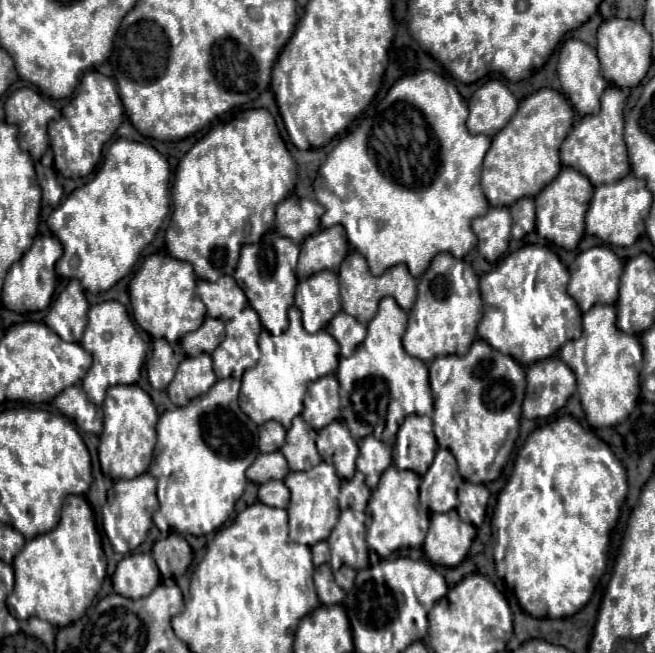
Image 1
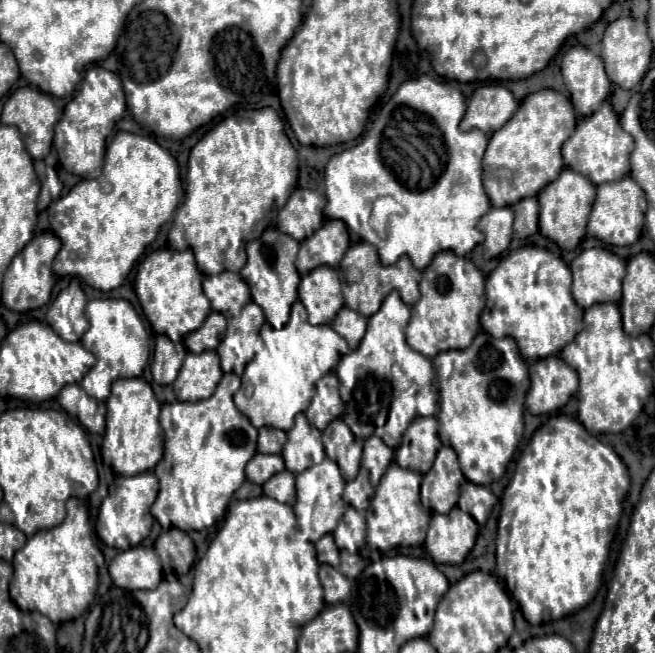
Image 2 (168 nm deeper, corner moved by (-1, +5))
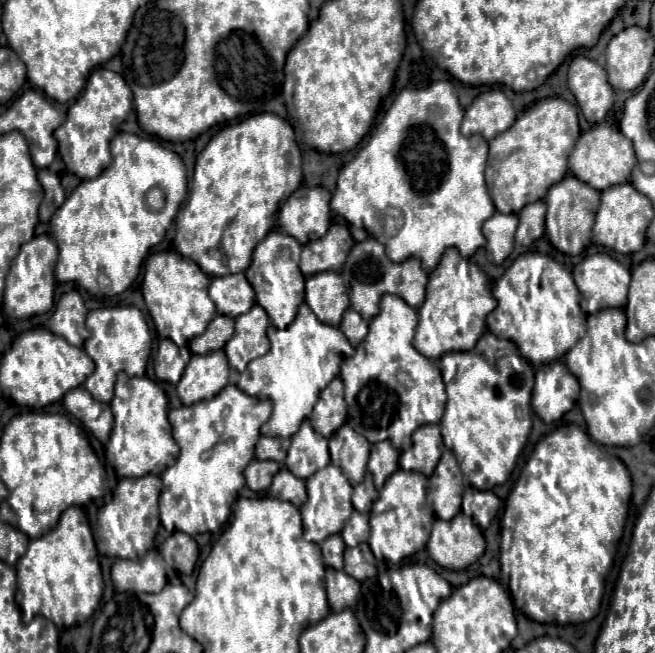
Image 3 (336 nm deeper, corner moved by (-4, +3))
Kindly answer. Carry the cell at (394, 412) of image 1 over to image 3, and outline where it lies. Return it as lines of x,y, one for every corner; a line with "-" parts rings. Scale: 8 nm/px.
384,295
380,301
380,313
370,321
370,333
356,349
356,355
344,359
340,371
346,401
350,401
352,393
354,397
364,397
364,391
372,391
374,401
382,401
380,409
390,417
388,429
382,431
384,435
388,433
388,439
382,441
392,441
398,451
412,447
414,429
426,423
440,423
446,407
446,390
440,369
412,345
416,323
418,311
414,307
404,303
398,295

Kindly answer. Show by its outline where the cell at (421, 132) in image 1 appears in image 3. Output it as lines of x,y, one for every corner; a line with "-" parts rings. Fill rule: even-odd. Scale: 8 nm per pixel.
436,81
432,83
430,87
426,89
402,89
398,93
398,97
394,99
392,107
388,109
388,113
384,115
382,123
376,127
376,131
372,133
372,139
366,143
366,147
350,161
342,167
340,175
338,175
338,181
336,181
336,191
334,191
334,197
332,197
332,211
336,211
338,215
346,217
346,221
354,227
360,227
360,229
366,229
372,237
376,237
380,243
386,245
386,251
388,251
388,257
396,263
408,259
408,257
418,257
422,261
422,267
424,271
432,271
438,261
440,261
440,255
448,249
448,247
458,247
460,255
462,257
470,257
474,255
476,249
480,249
482,245
486,245
486,239
482,235
482,223
494,215
496,207
488,195
488,189
486,189
486,181
484,181
484,167
486,167
486,157
488,157
488,141
480,135
472,135
472,137
464,137
460,133
460,123
462,123
462,117
464,117
464,111
458,103
458,95
456,95
456,89
450,81
-
386,209
386,235
378,229
378,215

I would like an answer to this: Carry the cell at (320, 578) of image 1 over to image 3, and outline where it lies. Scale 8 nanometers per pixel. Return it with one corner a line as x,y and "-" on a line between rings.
332,567
326,569
326,591
328,591
328,603
332,611
344,611
356,605
360,583
352,579
344,571
336,571

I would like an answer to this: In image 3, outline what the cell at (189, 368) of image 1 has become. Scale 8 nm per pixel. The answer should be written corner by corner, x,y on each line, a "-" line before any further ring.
224,351
192,355
178,383
178,397
184,405
212,399
230,383
230,367

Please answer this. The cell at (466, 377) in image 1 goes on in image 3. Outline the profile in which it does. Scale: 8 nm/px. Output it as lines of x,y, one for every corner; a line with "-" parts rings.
484,333
472,351
464,353
446,353
440,359
440,369
448,393
448,403
444,417
440,421
440,431
444,437
444,445
456,455
458,465
464,473
464,481
476,489
492,489
494,485
502,485
516,467
516,459
528,441
528,433
532,427
532,383
534,369
520,355
518,347
512,341
500,339
492,333

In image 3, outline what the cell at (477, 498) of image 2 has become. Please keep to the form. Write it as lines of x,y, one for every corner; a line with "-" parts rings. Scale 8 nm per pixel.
468,487
465,489
458,513
470,515
476,525
486,529
496,515
498,507
500,507
500,499
492,491
481,491

